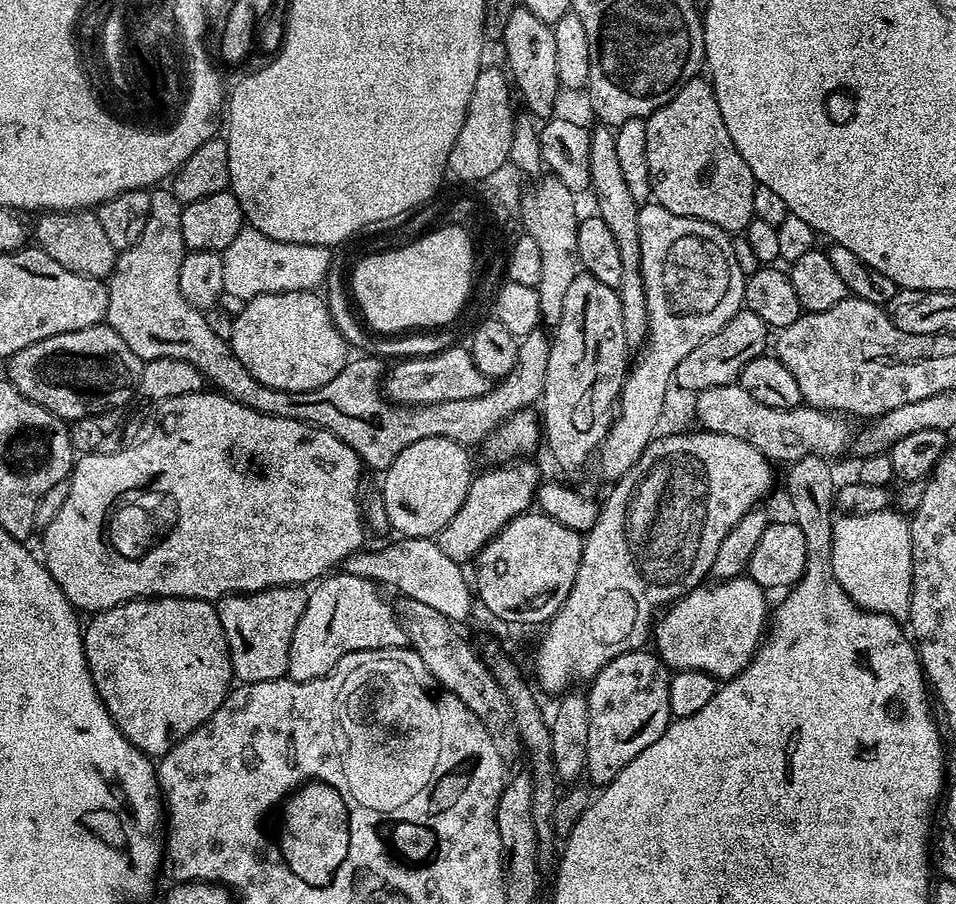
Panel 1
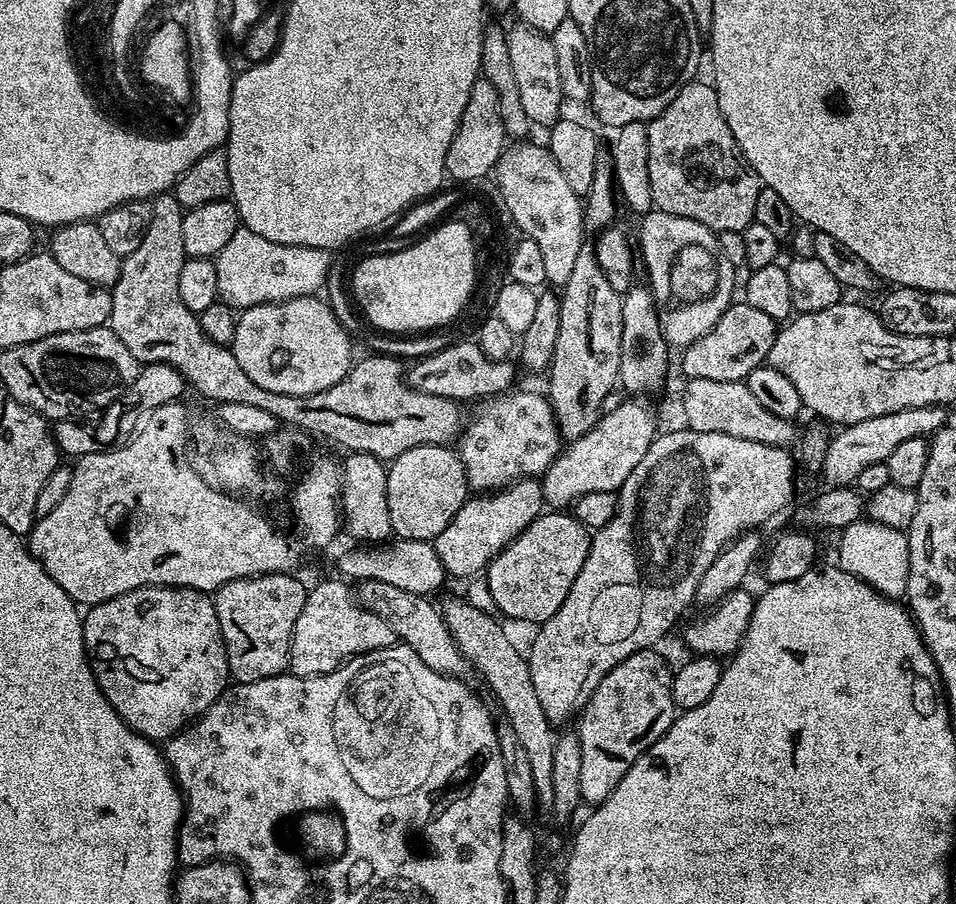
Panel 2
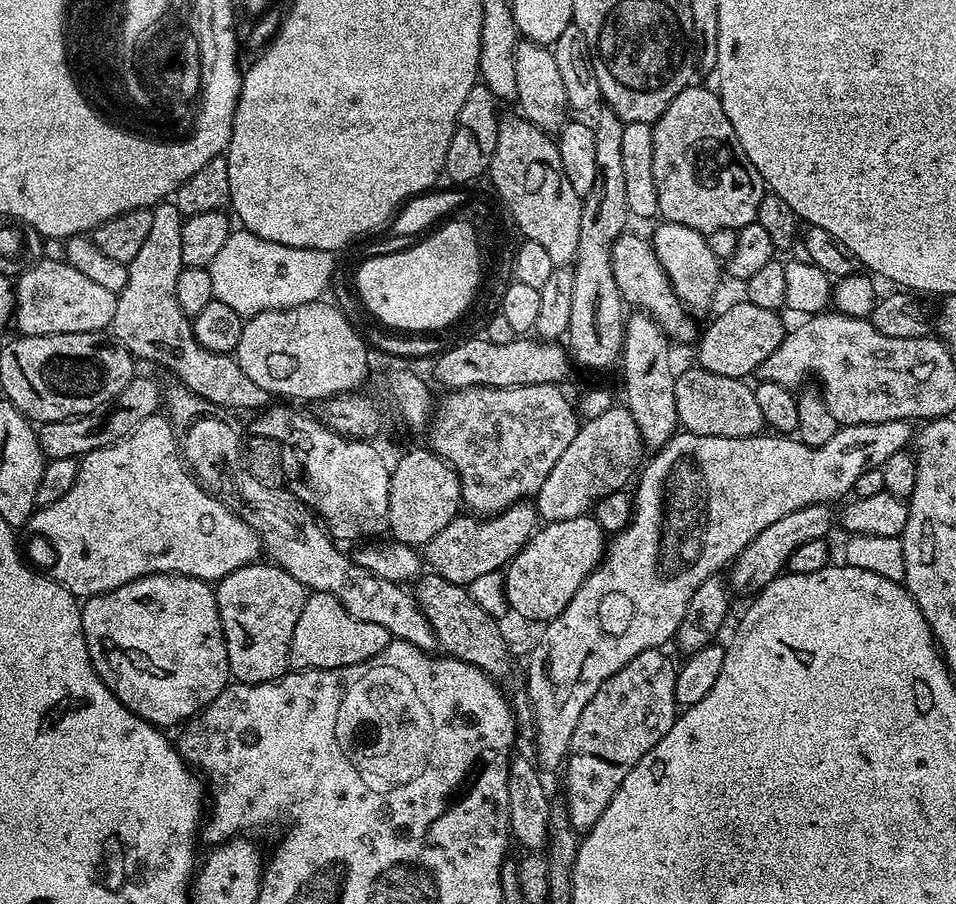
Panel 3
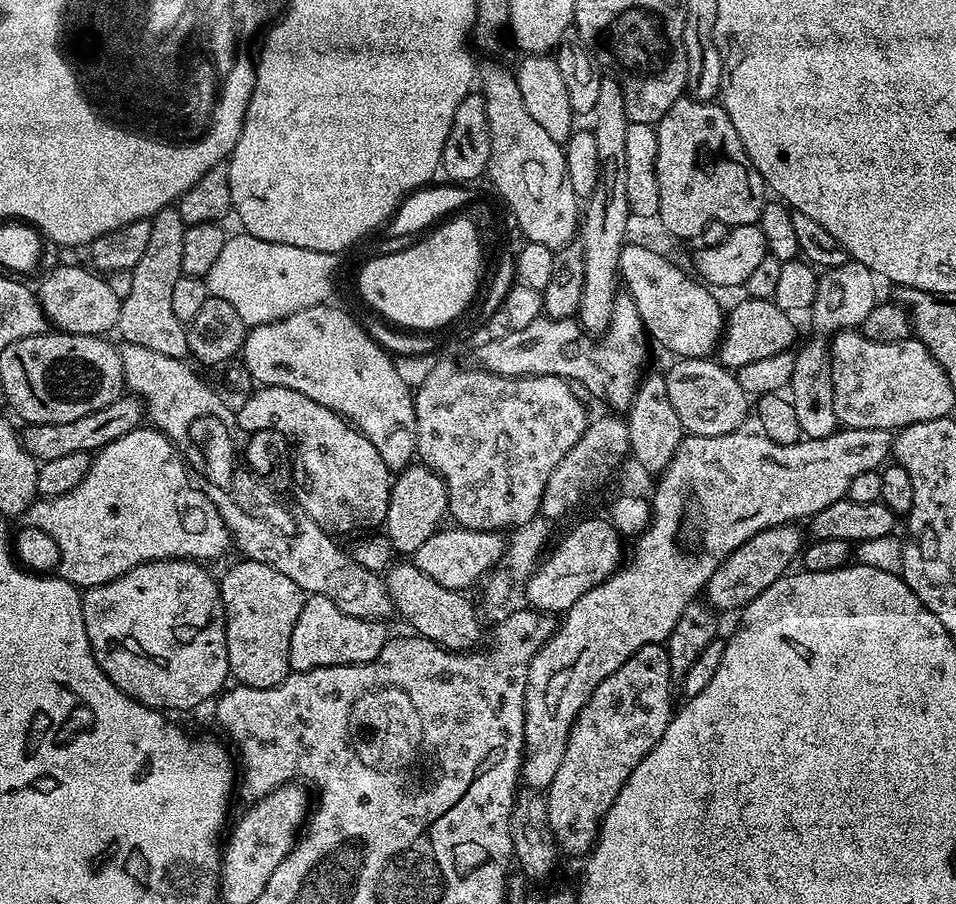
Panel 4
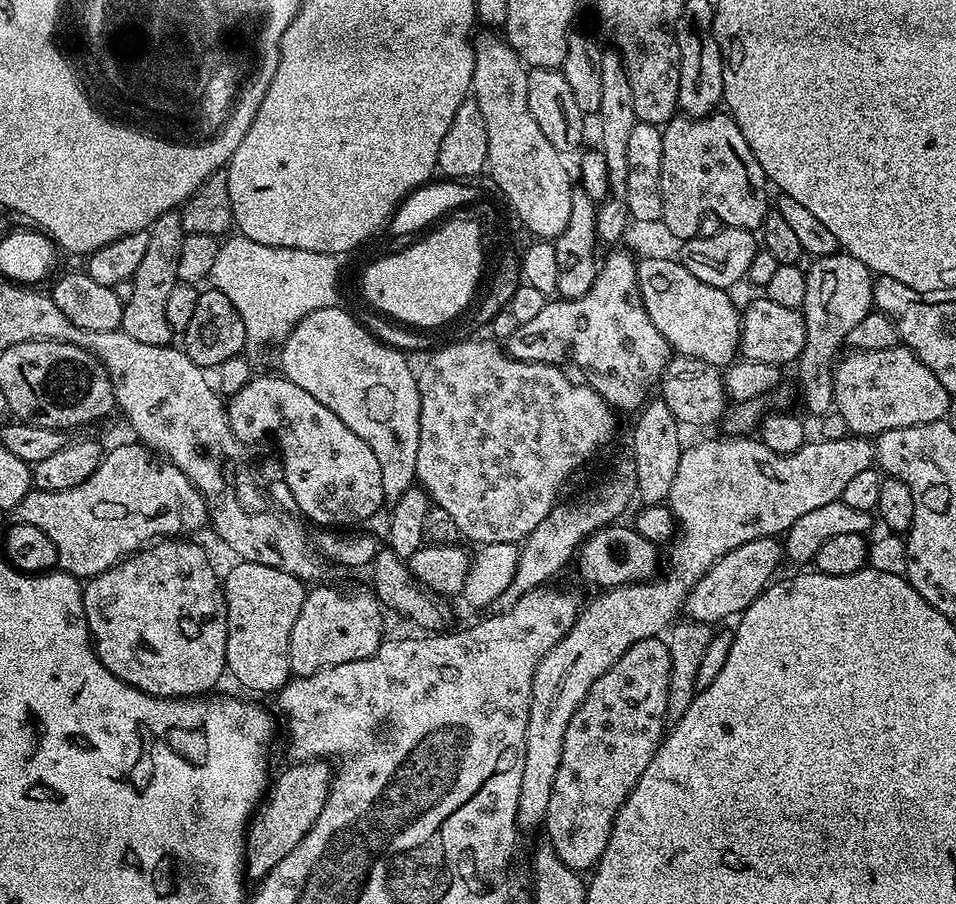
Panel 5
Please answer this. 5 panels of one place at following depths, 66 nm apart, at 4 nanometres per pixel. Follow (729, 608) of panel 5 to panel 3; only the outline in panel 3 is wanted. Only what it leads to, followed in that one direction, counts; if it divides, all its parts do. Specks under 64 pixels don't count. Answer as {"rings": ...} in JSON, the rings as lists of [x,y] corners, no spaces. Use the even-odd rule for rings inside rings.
{"rings":[[[808,504],[804,508],[794,510],[794,514],[786,514],[786,518],[778,518],[778,522],[770,522],[770,526],[752,539],[732,561],[732,573],[727,573],[726,576],[731,591],[755,594],[777,579],[785,571],[790,554],[795,548],[802,546],[802,542],[822,540],[829,535],[827,532],[832,528],[832,520],[834,524],[832,510],[832,504]]]}

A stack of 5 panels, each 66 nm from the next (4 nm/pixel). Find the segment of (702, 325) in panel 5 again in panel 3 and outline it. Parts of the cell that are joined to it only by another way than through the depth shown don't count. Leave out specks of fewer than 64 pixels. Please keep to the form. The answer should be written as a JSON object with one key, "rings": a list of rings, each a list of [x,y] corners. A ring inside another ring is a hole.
{"rings":[[[625,231],[612,246],[610,266],[614,268],[614,282],[618,282],[620,297],[624,299],[625,305],[652,316],[654,322],[658,322],[660,329],[668,335],[669,341],[681,340],[691,345],[697,339],[698,327],[692,321],[693,313],[676,297],[676,291],[672,289],[672,283],[658,262],[656,251],[652,249],[651,239],[636,238]]]}

